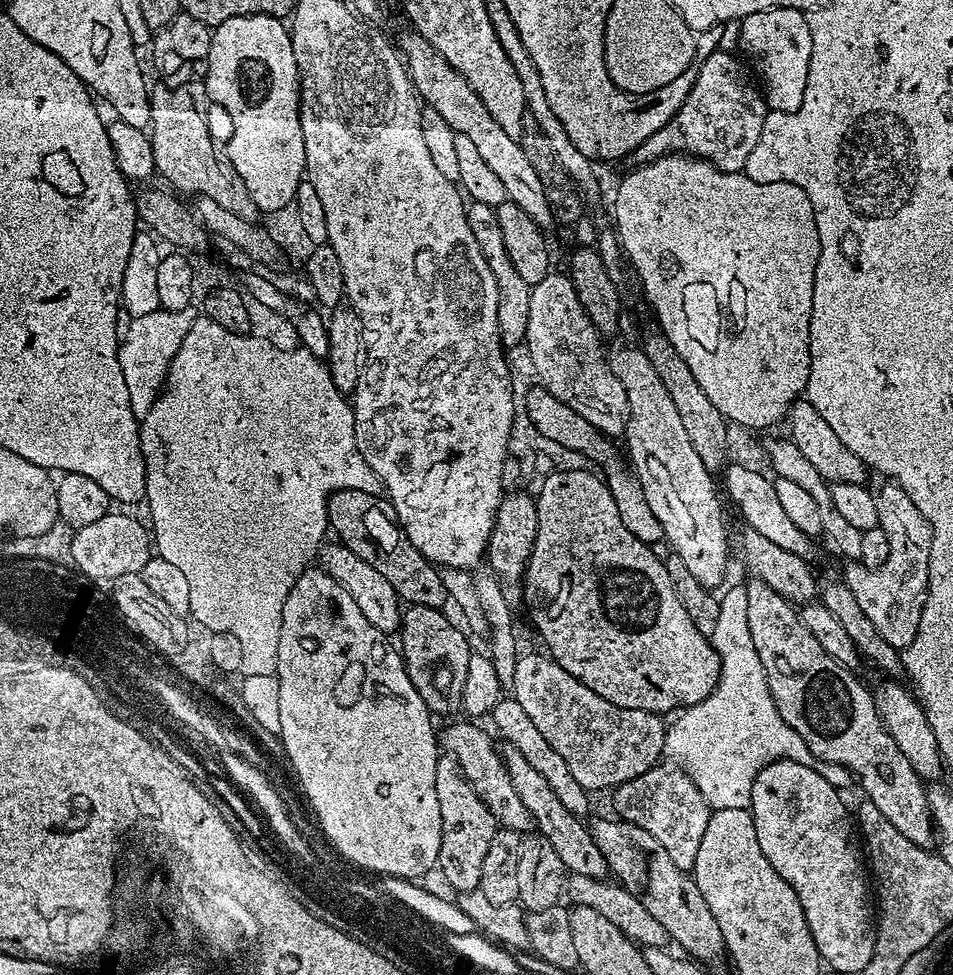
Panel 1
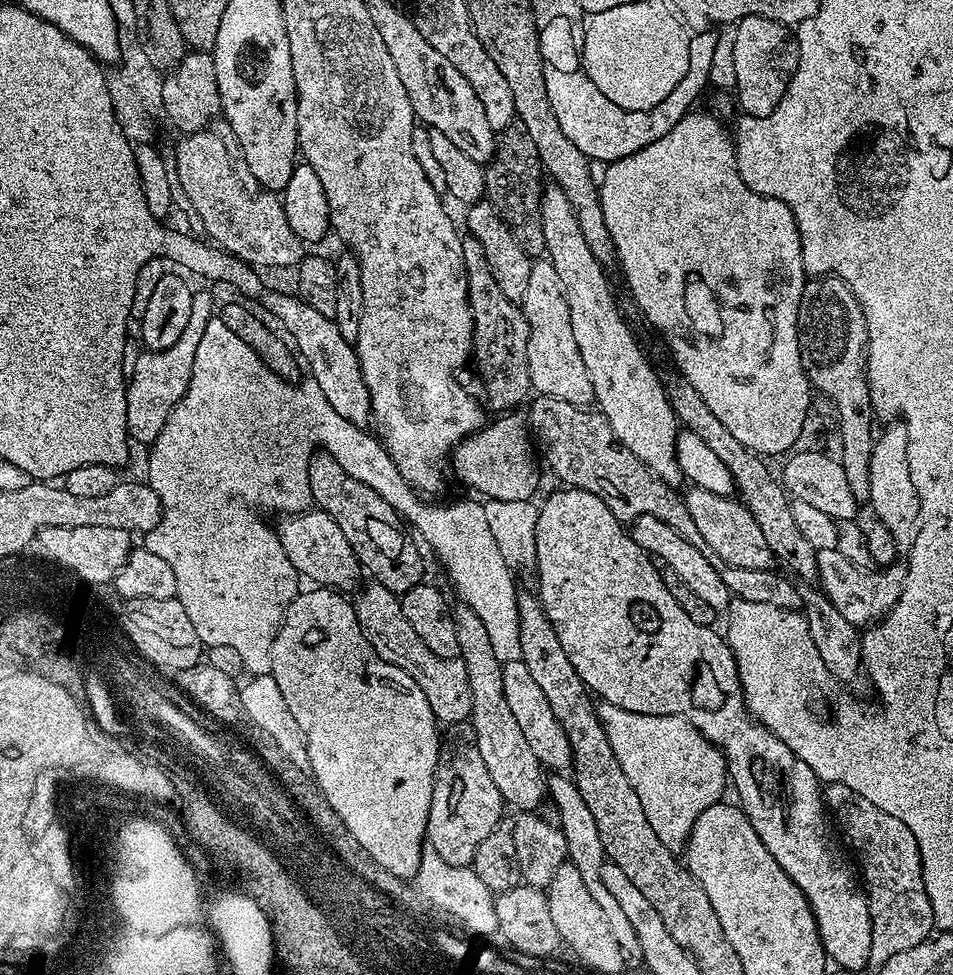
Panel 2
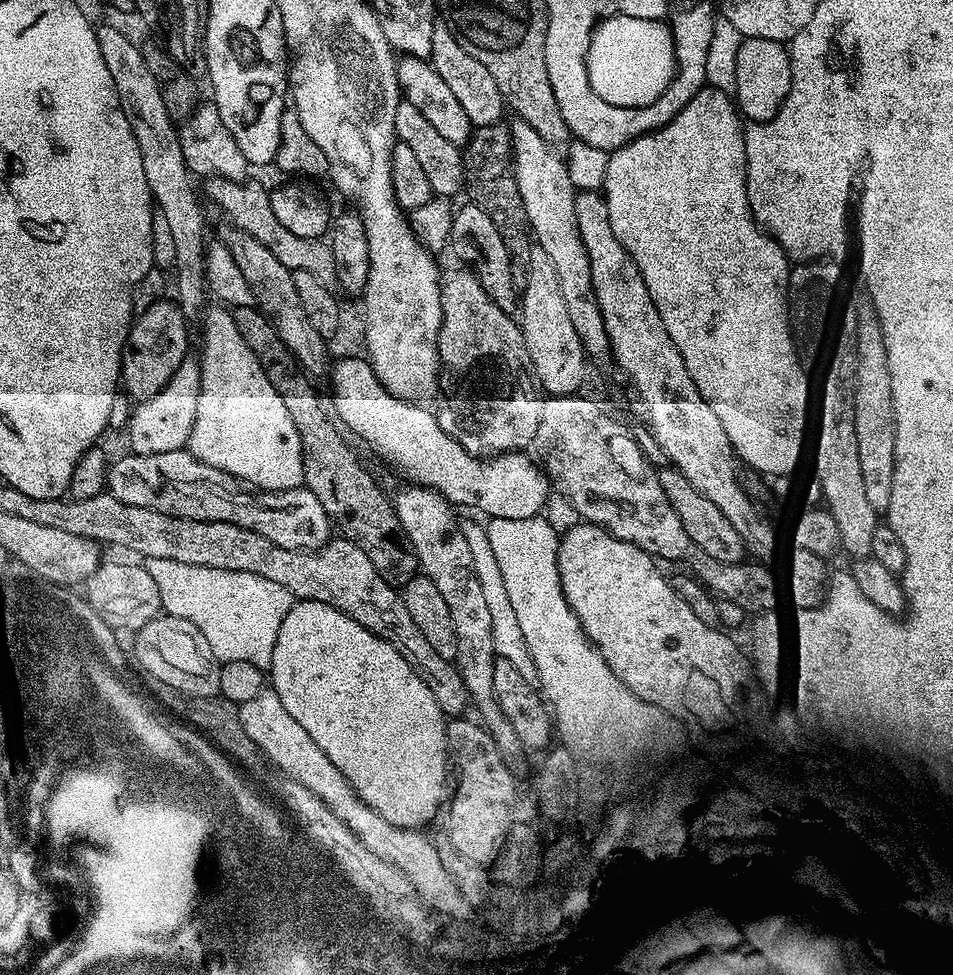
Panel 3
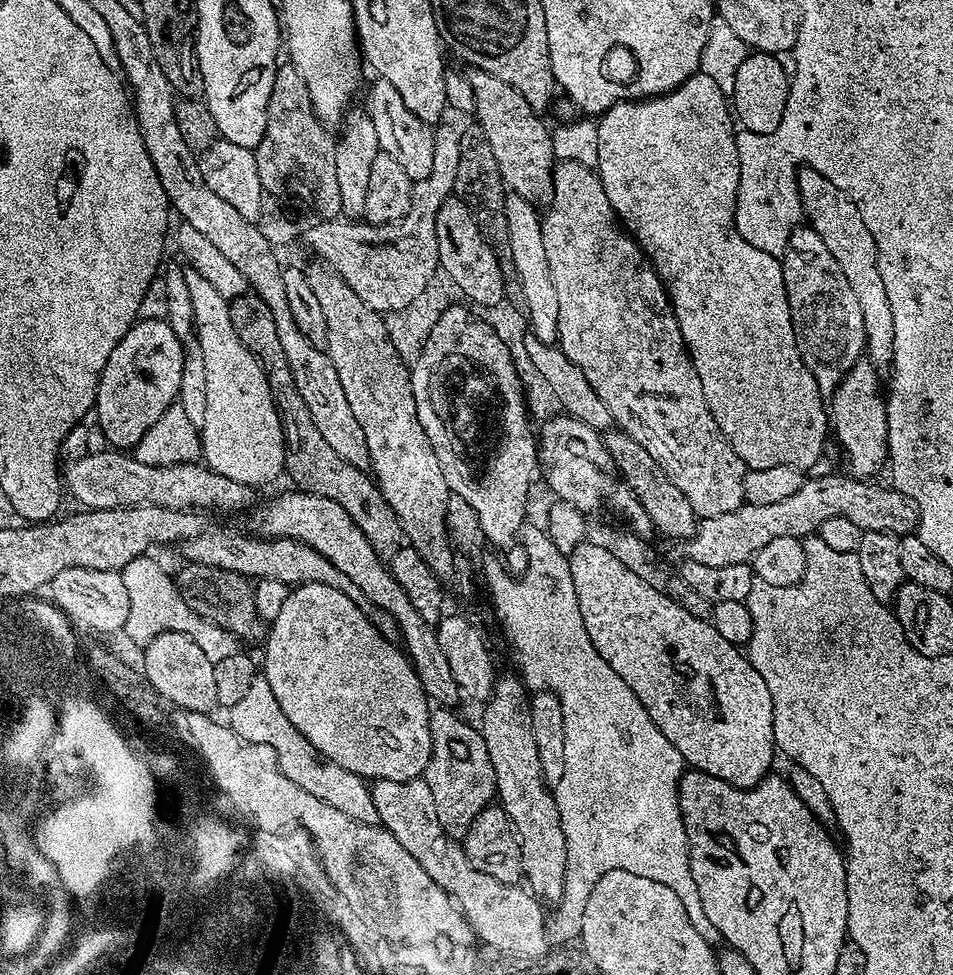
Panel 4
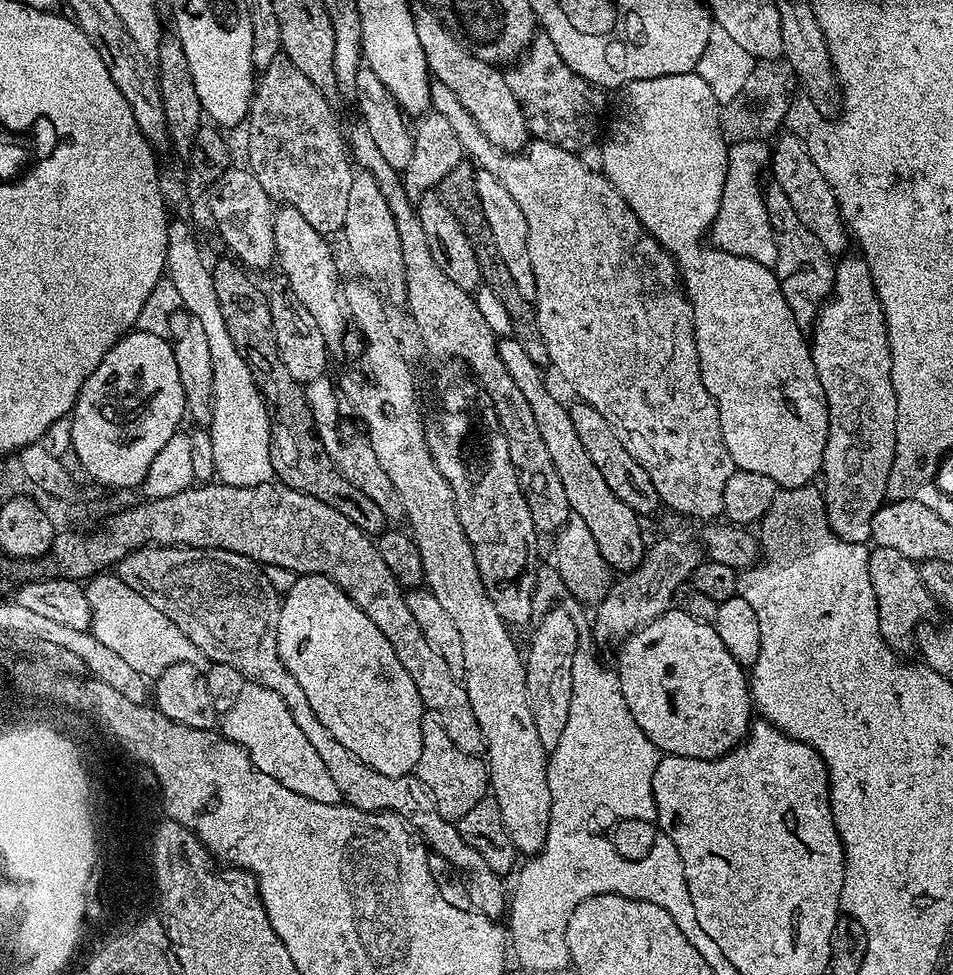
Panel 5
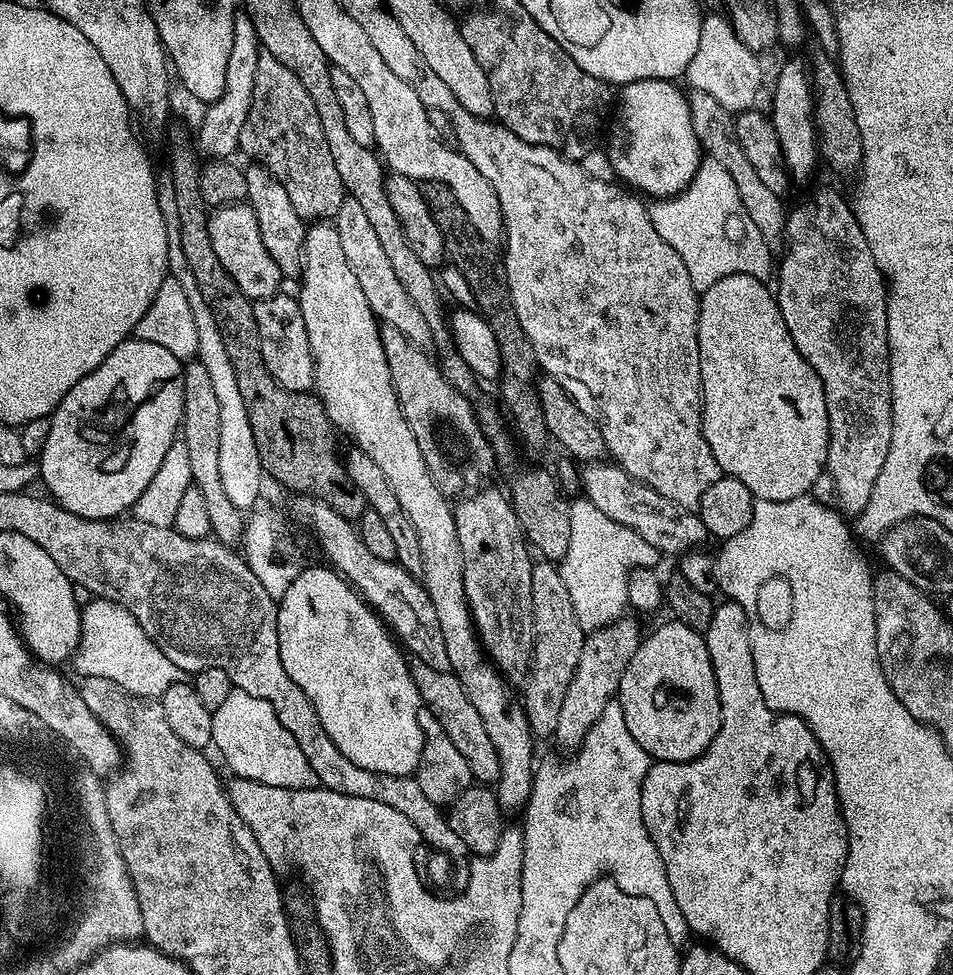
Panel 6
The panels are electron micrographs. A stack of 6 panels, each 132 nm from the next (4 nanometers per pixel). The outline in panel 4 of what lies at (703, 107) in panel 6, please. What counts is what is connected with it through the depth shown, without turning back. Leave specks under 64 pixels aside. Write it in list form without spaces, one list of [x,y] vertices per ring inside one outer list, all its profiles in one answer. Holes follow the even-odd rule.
[[[795,227],[782,253],[784,285],[790,306],[790,318],[802,362],[810,374],[818,374],[821,393],[831,394],[843,382],[855,364],[865,355],[864,323],[858,314],[858,298],[846,283],[842,270],[822,238],[813,228]],[[801,227],[801,228],[800,228]]]

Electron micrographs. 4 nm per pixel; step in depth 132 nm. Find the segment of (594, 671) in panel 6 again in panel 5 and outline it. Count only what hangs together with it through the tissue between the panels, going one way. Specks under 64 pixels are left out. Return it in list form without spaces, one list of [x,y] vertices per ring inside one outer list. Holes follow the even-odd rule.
[[[668,536],[656,545],[649,547],[644,554],[644,561],[632,572],[623,573],[620,580],[611,585],[603,600],[595,605],[596,621],[590,624],[590,636],[600,644],[617,643],[616,636],[627,638],[661,614],[673,607],[672,595],[680,584],[689,583],[695,577],[696,567],[702,562],[702,548],[688,540],[675,540]]]

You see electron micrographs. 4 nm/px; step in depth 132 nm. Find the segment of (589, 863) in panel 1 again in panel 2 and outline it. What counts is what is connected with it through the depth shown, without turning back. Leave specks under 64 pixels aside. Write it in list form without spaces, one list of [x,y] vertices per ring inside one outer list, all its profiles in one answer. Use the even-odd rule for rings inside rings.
[[[457,603],[452,608],[452,617],[454,630],[458,634],[458,658],[466,666],[466,678],[470,678],[470,723],[476,732],[478,754],[482,754],[482,762],[486,762],[486,770],[490,770],[490,778],[494,778],[494,786],[498,786],[498,794],[505,805],[512,807],[513,804],[520,812],[535,812],[541,807],[539,804],[546,800],[546,769],[538,762],[538,758],[534,758],[534,750],[530,750],[506,702],[506,693],[502,691],[504,665],[494,654],[494,646],[490,646],[486,626],[479,621],[478,614],[470,610],[470,606]]]

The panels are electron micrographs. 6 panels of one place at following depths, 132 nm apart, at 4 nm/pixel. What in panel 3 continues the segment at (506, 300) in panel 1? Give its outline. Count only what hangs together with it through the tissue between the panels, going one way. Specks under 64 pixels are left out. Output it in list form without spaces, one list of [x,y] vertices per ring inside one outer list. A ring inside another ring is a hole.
[[[471,270],[452,272],[443,277],[440,286],[442,326],[438,333],[438,350],[442,380],[452,387],[453,400],[438,408],[442,430],[446,430],[471,456],[487,457],[497,450],[524,450],[535,441],[540,400],[538,381],[526,350],[524,331],[509,313],[503,312],[486,294],[482,282]]]

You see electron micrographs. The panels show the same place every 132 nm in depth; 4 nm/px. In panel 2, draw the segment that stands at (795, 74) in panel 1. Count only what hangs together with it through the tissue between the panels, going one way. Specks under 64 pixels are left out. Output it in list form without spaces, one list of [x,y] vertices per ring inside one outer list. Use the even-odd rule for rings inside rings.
[[[747,16],[735,25],[734,74],[736,87],[734,95],[740,103],[740,112],[746,116],[769,116],[782,102],[788,84],[798,66],[798,42],[793,29],[770,18]]]

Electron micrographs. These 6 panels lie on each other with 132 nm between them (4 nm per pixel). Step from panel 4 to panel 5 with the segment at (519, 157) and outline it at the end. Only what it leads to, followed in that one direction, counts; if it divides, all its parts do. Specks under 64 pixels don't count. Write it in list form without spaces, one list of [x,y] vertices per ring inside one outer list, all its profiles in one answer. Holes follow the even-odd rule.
[[[417,7],[413,11],[412,17],[414,18],[414,30],[418,30],[418,42],[422,42],[422,52],[426,54],[429,73],[439,83],[450,86],[450,90],[454,90],[454,94],[458,94],[458,102],[462,102],[462,106],[466,106],[466,110],[470,110],[470,118],[474,118],[478,130],[482,130],[482,134],[486,134],[486,138],[490,138],[490,142],[494,142],[494,146],[498,146],[501,152],[519,152],[525,144],[529,143],[530,137],[526,120],[522,118],[522,108],[518,106],[518,98],[514,98],[513,92],[510,91],[505,73],[497,65],[482,62],[469,48],[465,48],[444,27],[443,22],[437,18],[431,8]]]

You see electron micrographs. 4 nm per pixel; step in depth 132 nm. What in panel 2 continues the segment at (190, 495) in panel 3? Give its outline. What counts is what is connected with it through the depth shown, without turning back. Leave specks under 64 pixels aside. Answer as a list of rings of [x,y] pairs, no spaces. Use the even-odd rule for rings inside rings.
[[[319,510],[297,512],[289,515],[278,527],[278,535],[282,550],[286,550],[286,558],[295,566],[297,573],[304,576],[316,586],[331,588],[341,594],[352,594],[361,587],[362,569],[350,542],[346,542],[346,534],[338,530],[338,522],[330,518],[330,514]]]

